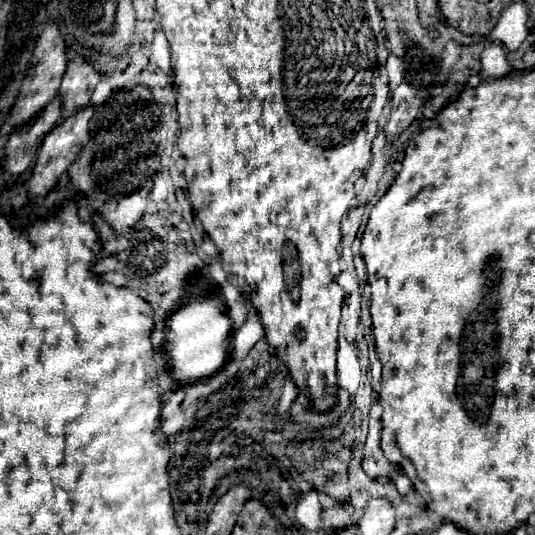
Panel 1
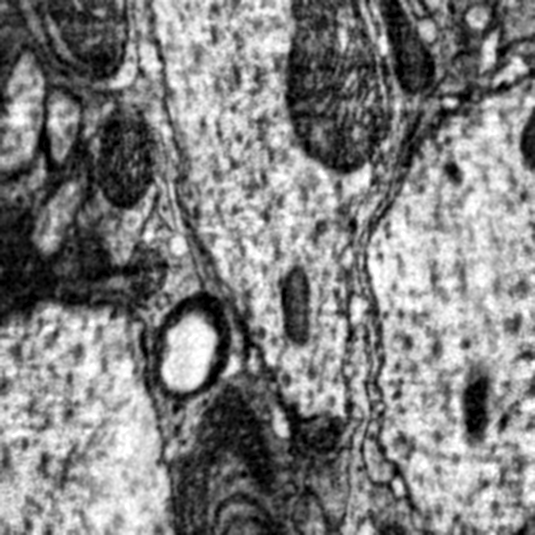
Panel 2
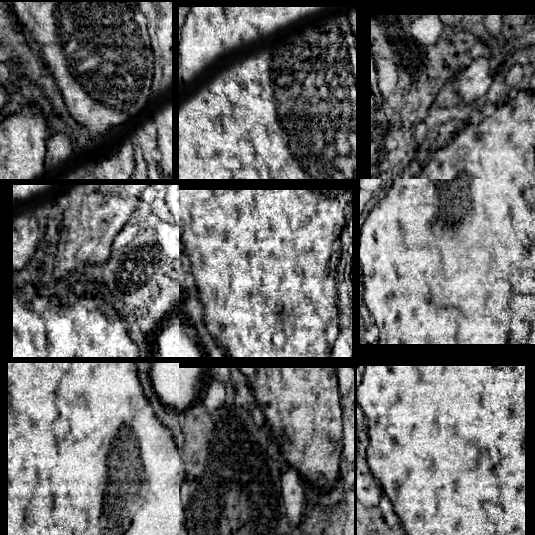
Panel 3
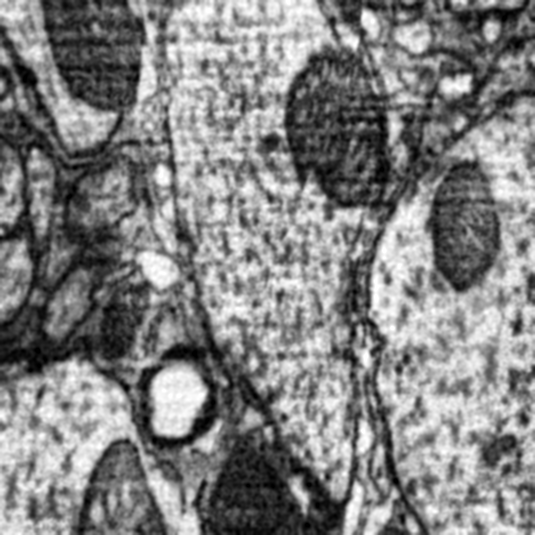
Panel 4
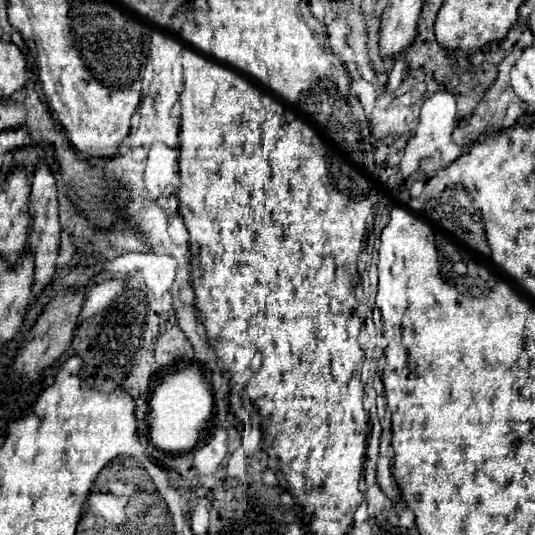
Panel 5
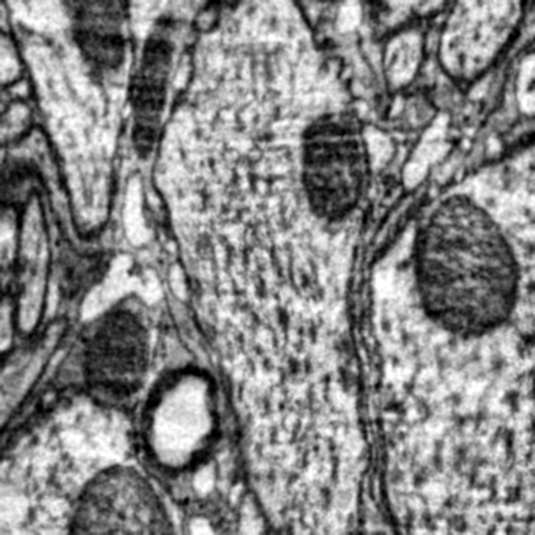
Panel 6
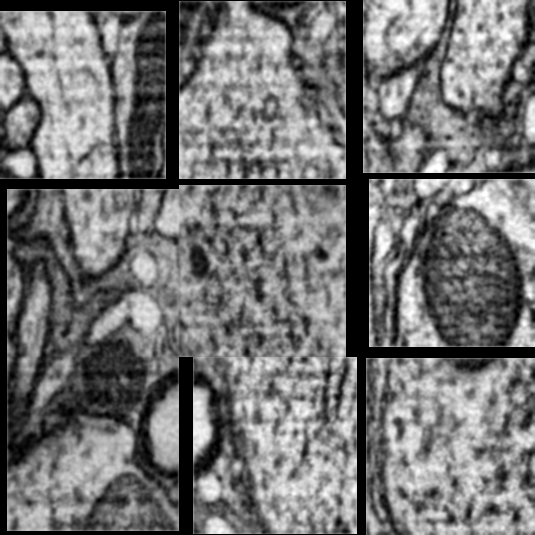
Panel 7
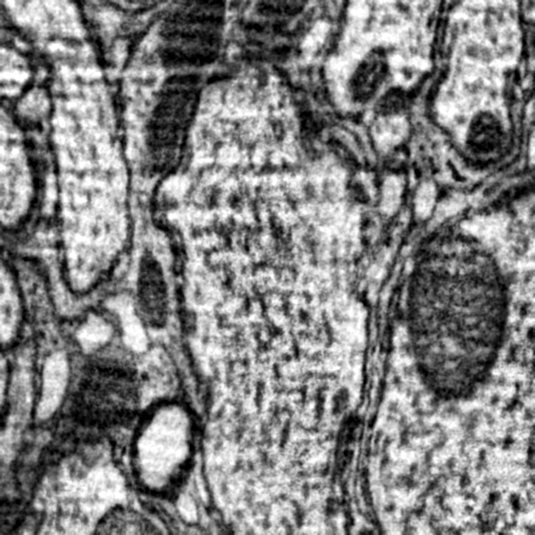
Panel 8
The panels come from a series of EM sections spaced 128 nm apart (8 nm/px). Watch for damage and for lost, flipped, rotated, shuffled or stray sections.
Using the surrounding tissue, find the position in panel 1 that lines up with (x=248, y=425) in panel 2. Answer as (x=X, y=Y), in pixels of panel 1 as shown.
(x=250, y=426)

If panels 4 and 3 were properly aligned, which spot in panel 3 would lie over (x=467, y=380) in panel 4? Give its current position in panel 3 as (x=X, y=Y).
(x=450, y=397)

